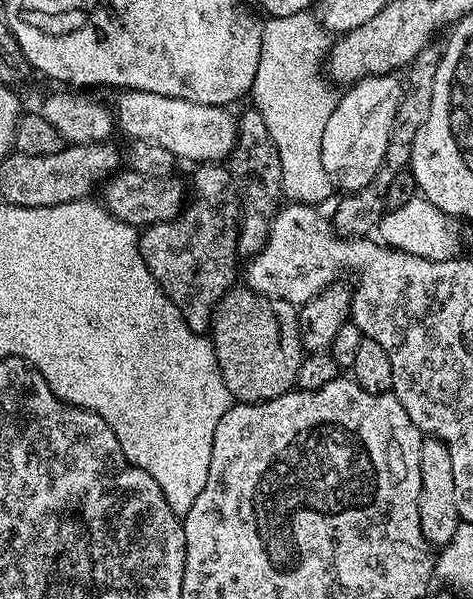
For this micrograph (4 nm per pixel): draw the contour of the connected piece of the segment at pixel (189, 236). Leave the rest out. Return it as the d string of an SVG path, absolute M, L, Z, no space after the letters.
M201 162L193 170L196 171L192 174L192 186L190 182L190 205L172 222L158 222L155 226L147 227L140 234L140 251L142 260L146 260L146 268L150 268L165 296L178 308L178 312L182 312L186 324L190 324L196 334L207 335L216 305L238 282L236 241L240 236L240 199L236 187L232 185L232 173L227 165Z

